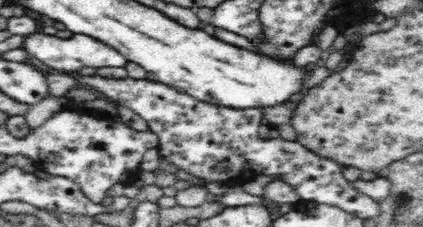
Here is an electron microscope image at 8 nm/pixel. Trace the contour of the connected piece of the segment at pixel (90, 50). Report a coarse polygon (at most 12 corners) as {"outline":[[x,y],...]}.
{"outline":[[44,33],[25,38],[23,49],[50,69],[126,67],[105,42],[86,34]]}

